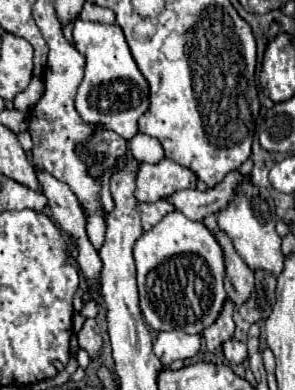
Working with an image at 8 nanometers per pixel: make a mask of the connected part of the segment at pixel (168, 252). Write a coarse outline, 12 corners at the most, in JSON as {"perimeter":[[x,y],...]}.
{"perimeter":[[178,210],[134,244],[150,328],[200,334],[226,300],[224,258]]}

